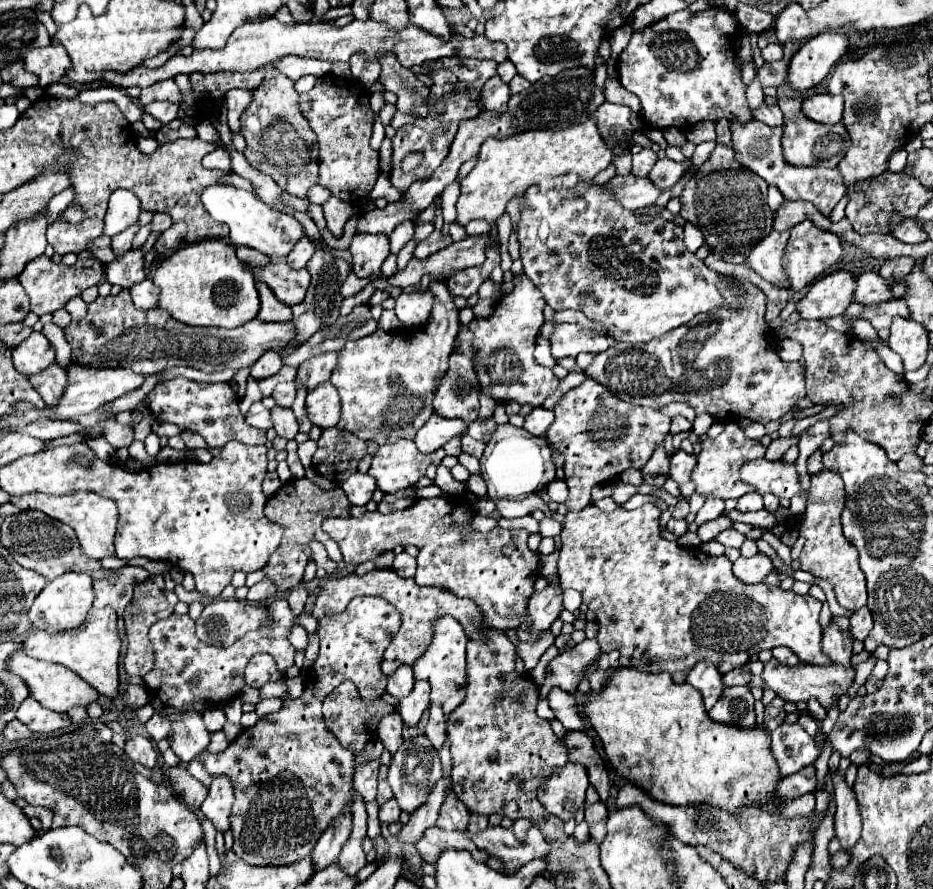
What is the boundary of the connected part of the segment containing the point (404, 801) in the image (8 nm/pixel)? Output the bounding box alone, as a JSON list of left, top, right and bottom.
[387,735,443,813]

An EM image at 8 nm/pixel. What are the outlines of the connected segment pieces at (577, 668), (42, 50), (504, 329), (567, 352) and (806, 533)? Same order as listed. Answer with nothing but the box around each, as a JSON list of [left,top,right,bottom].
[[539,639,601,699],[23,43,69,89],[469,273,559,407],[551,323,611,359],[795,467,867,611]]

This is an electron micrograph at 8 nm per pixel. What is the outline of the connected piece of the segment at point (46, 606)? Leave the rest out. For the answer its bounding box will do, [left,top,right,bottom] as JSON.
[29,573,93,633]

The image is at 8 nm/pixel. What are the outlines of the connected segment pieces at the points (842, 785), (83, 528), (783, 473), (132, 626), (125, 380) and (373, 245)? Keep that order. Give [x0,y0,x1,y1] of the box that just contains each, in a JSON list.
[[833,773,861,855],[11,491,117,559],[739,459,801,497],[123,580,173,677],[15,363,145,421],[349,233,391,277]]

